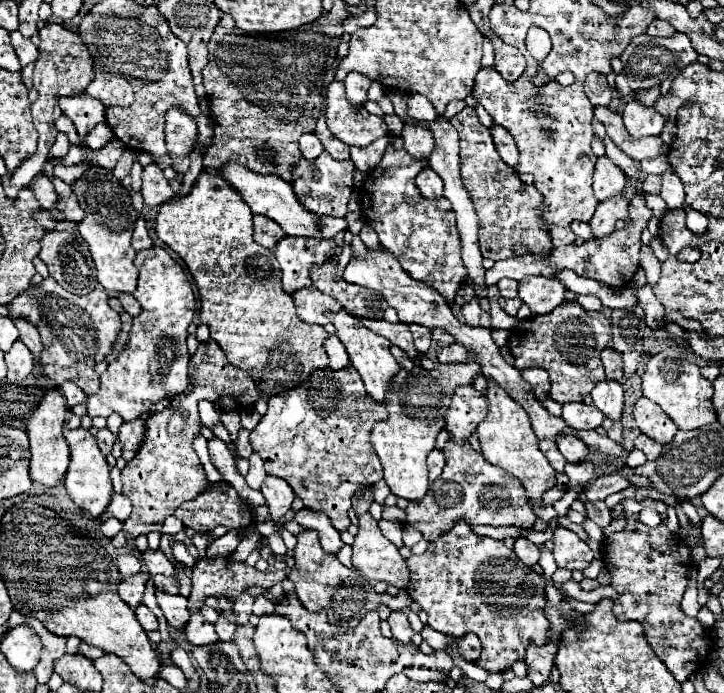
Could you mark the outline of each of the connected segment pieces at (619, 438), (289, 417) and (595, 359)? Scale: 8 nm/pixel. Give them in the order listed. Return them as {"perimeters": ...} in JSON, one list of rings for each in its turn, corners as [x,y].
{"perimeters":[[[[605,419],[605,421],[603,421],[603,427],[605,427],[607,435],[609,435],[613,441],[623,443],[623,425],[621,425],[621,423],[613,423],[613,421]]],[[[347,365],[339,371],[325,367],[317,369],[317,373],[311,373],[309,381],[303,381],[293,389],[269,397],[269,411],[251,431],[251,445],[253,451],[261,455],[267,475],[283,477],[293,487],[295,495],[303,499],[307,509],[325,513],[337,531],[345,531],[351,525],[347,511],[351,509],[351,497],[355,495],[355,491],[371,487],[383,479],[381,463],[377,461],[377,455],[373,453],[373,447],[369,443],[369,433],[375,421],[381,421],[385,417],[387,405],[369,397],[353,365]]],[[[561,309],[547,315],[547,333],[539,335],[531,329],[513,329],[509,337],[509,349],[515,357],[515,367],[543,367],[551,379],[551,397],[559,403],[583,401],[591,393],[593,385],[605,379],[599,353],[611,341],[609,319],[601,311],[589,311],[581,315],[567,315]]]]}

